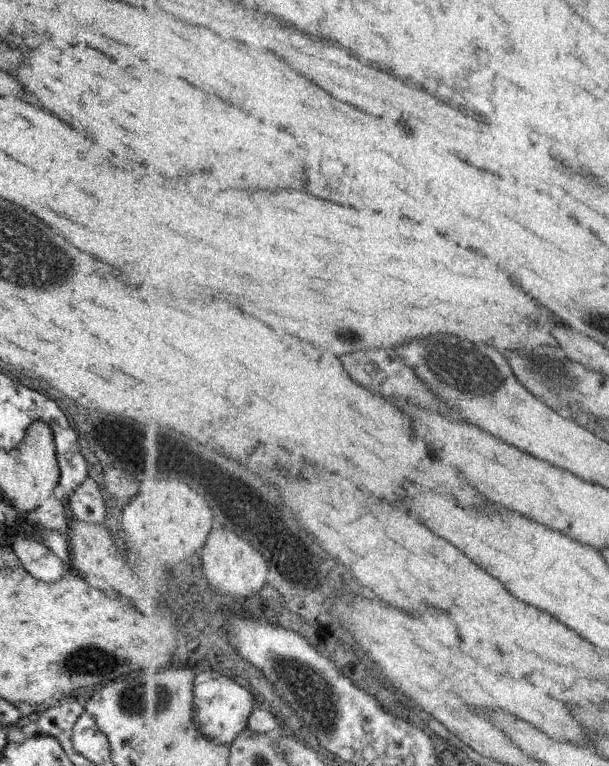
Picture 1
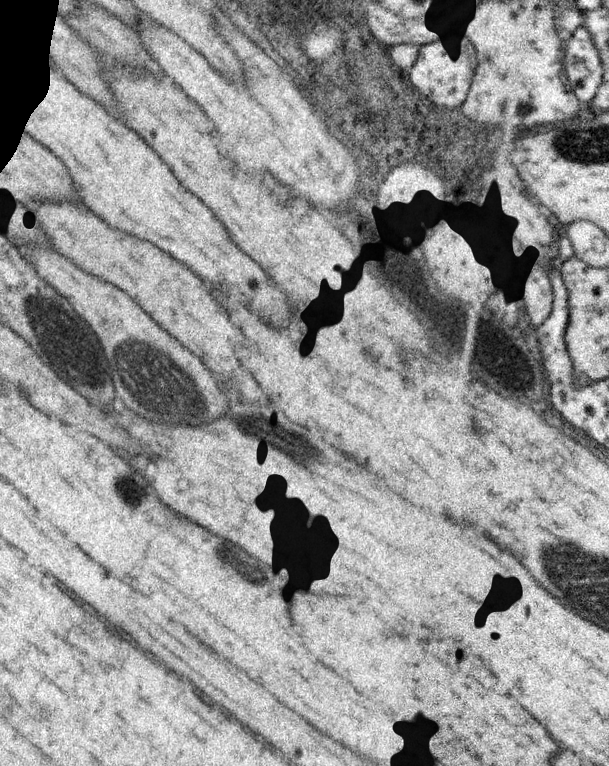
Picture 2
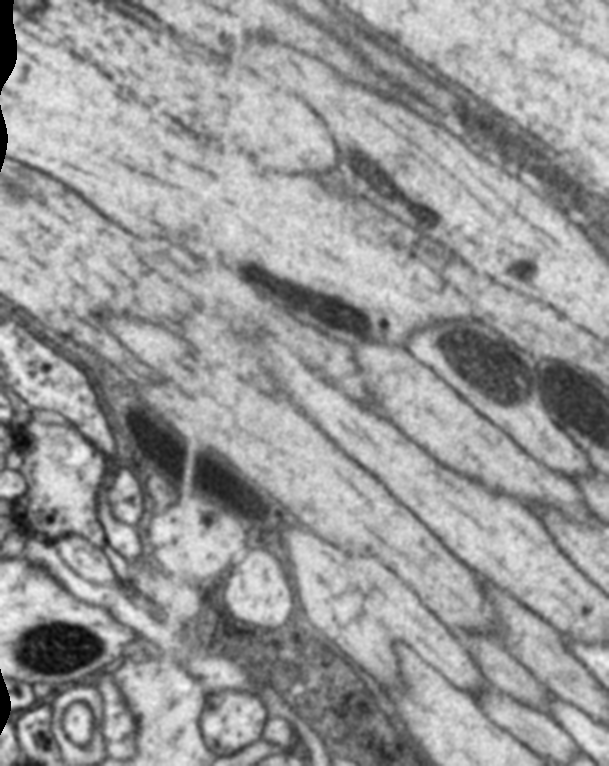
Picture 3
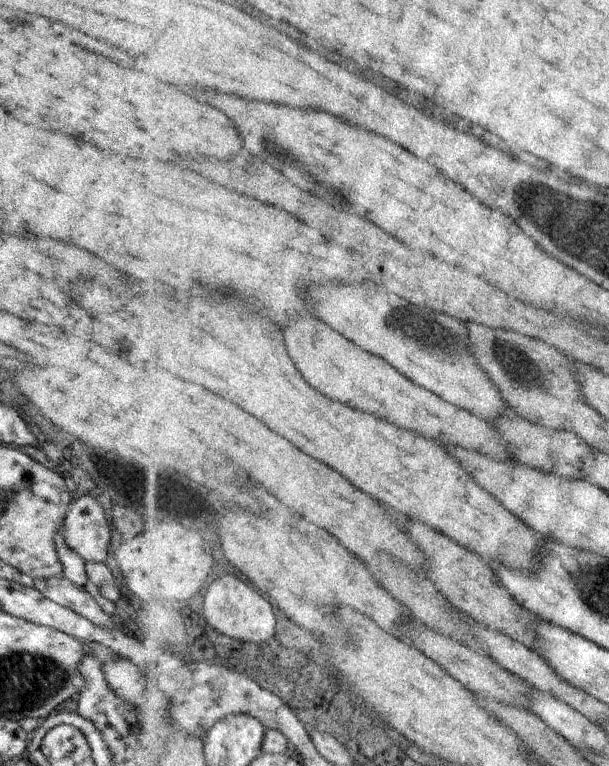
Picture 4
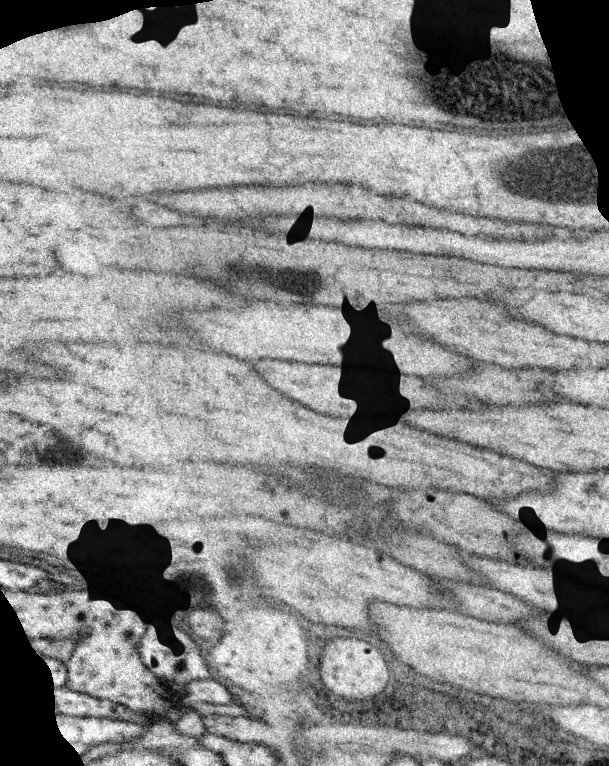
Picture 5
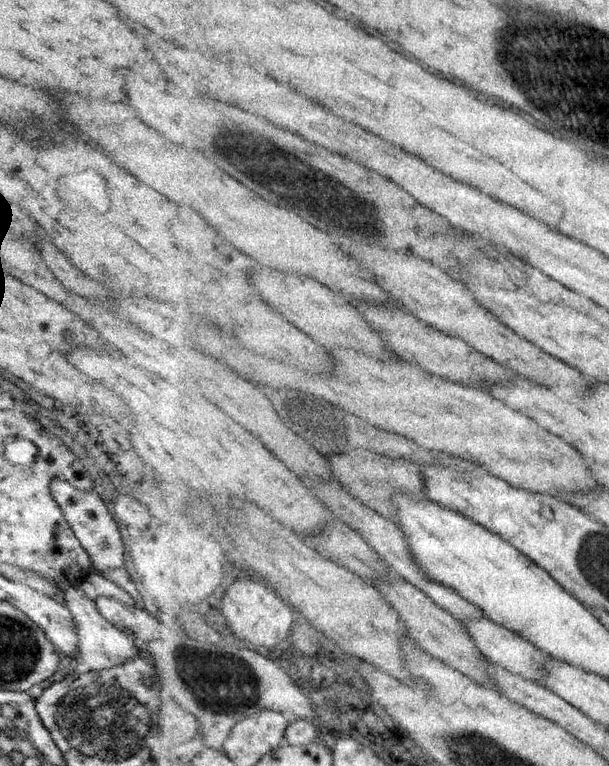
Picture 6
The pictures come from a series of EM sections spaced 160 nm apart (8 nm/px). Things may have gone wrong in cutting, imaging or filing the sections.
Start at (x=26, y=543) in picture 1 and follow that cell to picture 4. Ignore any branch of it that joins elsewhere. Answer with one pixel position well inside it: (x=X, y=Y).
(x=61, y=591)

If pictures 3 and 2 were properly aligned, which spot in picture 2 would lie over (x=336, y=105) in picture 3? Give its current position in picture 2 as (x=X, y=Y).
(x=304, y=667)

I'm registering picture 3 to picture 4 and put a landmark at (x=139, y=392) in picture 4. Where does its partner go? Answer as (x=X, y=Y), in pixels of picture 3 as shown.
(x=188, y=378)

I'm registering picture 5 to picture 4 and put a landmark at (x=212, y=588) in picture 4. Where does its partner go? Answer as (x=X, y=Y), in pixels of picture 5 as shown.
(x=312, y=645)

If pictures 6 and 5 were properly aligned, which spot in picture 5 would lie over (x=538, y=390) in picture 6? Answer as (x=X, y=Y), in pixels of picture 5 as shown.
(x=523, y=366)

